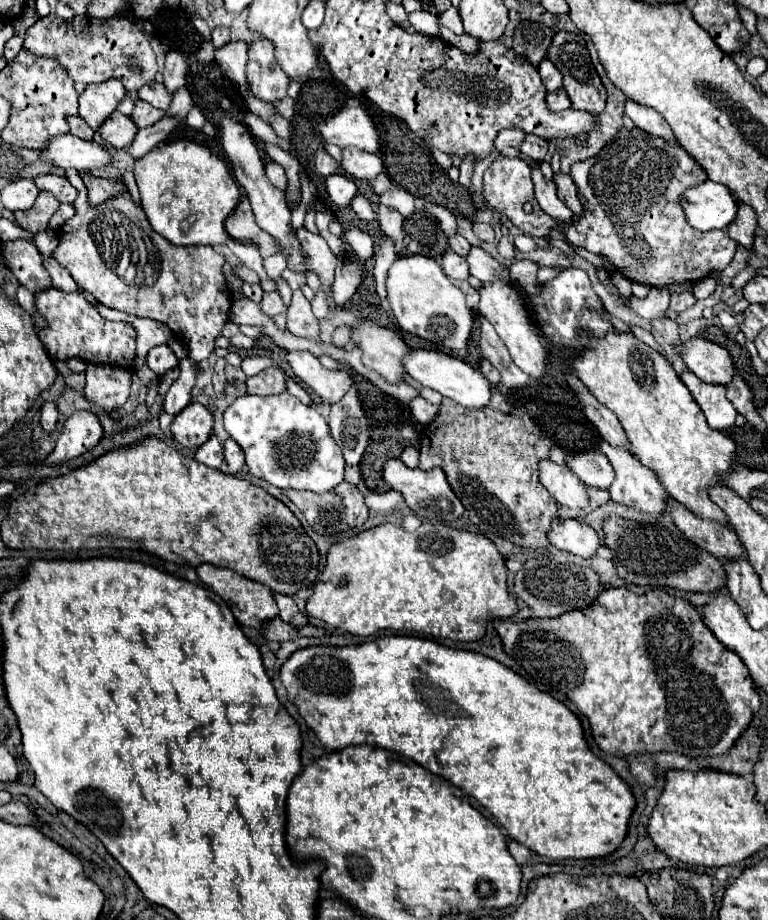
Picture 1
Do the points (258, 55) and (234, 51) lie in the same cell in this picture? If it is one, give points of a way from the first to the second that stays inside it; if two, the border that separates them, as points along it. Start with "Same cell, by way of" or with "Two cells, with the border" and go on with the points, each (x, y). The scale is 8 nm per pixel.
Two cells, with the border (248, 45), (249, 63), (247, 68), (247, 78), (250, 82), (250, 87)

